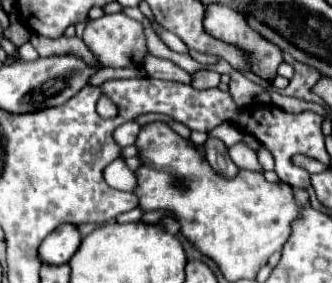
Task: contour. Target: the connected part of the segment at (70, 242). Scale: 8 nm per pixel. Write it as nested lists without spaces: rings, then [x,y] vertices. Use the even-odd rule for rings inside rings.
[[[62,225],[52,231],[38,247],[40,263],[62,265],[68,263],[80,245],[80,233],[74,225]]]

